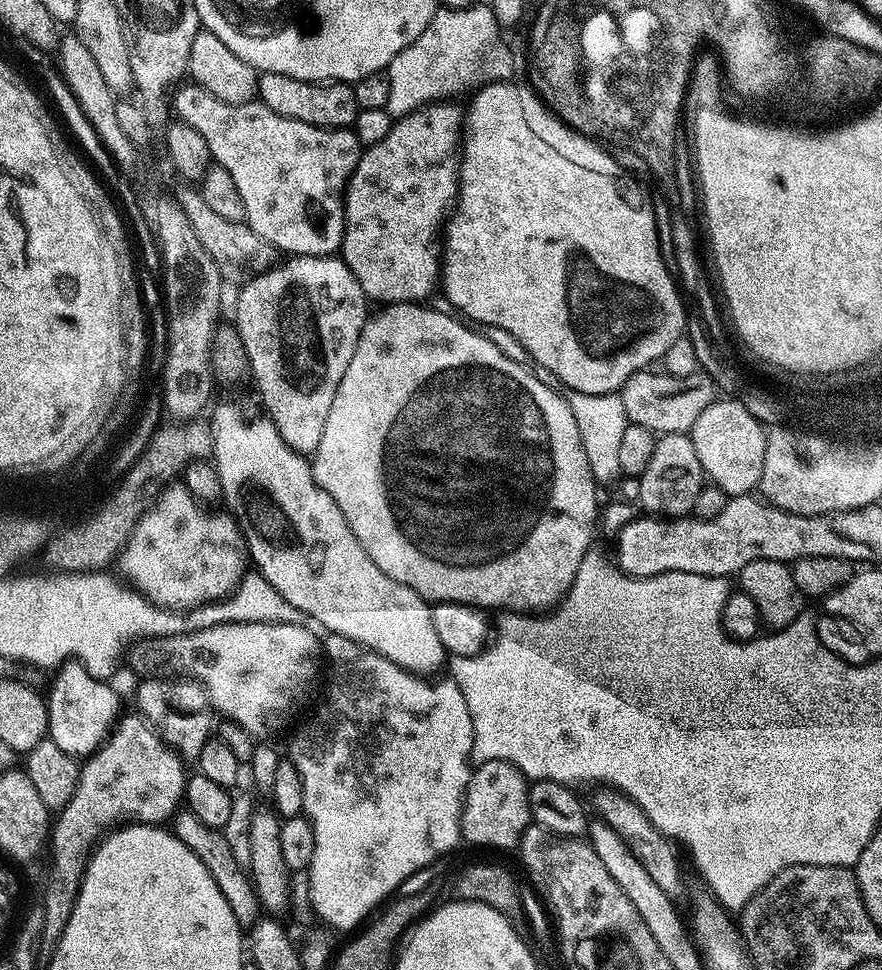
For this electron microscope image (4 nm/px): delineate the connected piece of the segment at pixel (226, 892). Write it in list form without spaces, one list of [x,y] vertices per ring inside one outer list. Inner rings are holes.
[[[187,810],[179,813],[175,824],[174,831],[177,838],[199,858],[206,870],[210,870],[210,878],[214,878],[214,882],[218,882],[218,890],[222,890],[227,915],[231,919],[233,916],[237,920],[233,921],[241,929],[255,928],[262,919],[260,899],[252,885],[251,875],[246,871],[245,865],[240,864],[238,858],[234,858],[234,853],[230,850],[230,842],[226,842],[223,831],[210,826],[202,826],[202,822],[198,822],[198,818],[194,818],[194,814]]]

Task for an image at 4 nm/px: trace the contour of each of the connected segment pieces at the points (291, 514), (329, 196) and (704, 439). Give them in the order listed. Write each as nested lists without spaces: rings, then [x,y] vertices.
[[[220,408],[210,416],[210,423],[214,438],[212,456],[221,480],[221,497],[228,503],[226,508],[232,519],[240,525],[255,571],[261,572],[290,606],[304,613],[309,621],[317,620],[325,633],[350,638],[408,672],[428,674],[424,672],[443,669],[446,653],[434,631],[429,601],[374,566],[374,558],[362,550],[362,542],[358,542],[354,530],[350,530],[338,502],[316,484],[311,463],[282,442],[272,421],[261,418],[247,424],[236,409]]]
[[[191,82],[177,87],[175,92],[175,115],[177,112],[180,115],[177,117],[183,123],[194,126],[194,130],[198,130],[198,134],[202,134],[202,138],[206,138],[206,146],[210,150],[213,161],[221,164],[230,173],[230,178],[234,178],[234,186],[238,186],[238,194],[242,194],[242,206],[246,206],[244,220],[248,227],[254,230],[254,234],[266,238],[266,242],[270,242],[281,253],[288,252],[284,254],[291,254],[292,256],[330,256],[341,251],[344,242],[344,189],[347,188],[348,180],[358,166],[362,151],[360,139],[356,137],[355,131],[347,128],[319,128],[318,126],[310,126],[306,122],[298,122],[294,118],[282,118],[282,114],[274,114],[274,110],[270,110],[266,105],[259,102],[227,104],[218,98],[214,98],[214,94],[202,90],[197,84]]]
[[[729,398],[713,400],[710,406],[706,406],[706,410],[702,410],[702,414],[698,414],[698,422],[694,422],[690,433],[703,475],[730,498],[755,493],[762,478],[762,458],[766,458],[765,431],[765,426],[739,401]]]

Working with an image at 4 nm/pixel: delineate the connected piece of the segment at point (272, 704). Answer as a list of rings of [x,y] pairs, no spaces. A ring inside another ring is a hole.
[[[219,624],[213,628],[198,628],[191,632],[183,632],[181,636],[157,636],[155,638],[144,638],[133,643],[130,648],[132,652],[132,668],[136,672],[141,672],[144,678],[168,678],[171,672],[177,672],[177,677],[187,678],[203,686],[212,702],[213,709],[221,717],[233,720],[236,724],[241,724],[253,738],[270,738],[275,732],[280,732],[296,716],[296,711],[304,704],[304,699],[312,692],[312,687],[316,684],[316,675],[320,672],[320,660],[322,664],[322,644],[314,633],[304,624]]]

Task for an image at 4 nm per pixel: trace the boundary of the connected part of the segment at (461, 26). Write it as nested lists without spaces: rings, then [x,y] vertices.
[[[473,2],[469,8],[441,6],[430,18],[430,26],[388,64],[390,102],[386,111],[399,118],[428,104],[451,101],[456,98],[452,96],[471,93],[486,84],[511,81],[516,60],[503,35],[487,3]]]

